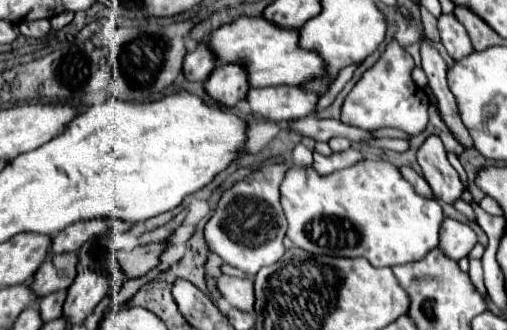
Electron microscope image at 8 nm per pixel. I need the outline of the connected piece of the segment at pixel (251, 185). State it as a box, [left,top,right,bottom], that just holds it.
[203,144,313,276]

